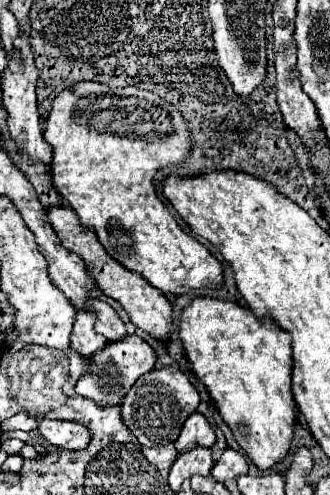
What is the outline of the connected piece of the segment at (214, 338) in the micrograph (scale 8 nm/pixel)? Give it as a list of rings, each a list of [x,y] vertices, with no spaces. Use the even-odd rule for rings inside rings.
[[[198,296],[182,310],[180,340],[194,374],[208,388],[218,412],[252,462],[260,470],[280,462],[290,448],[296,420],[290,392],[290,334],[270,316],[258,318],[236,302]]]

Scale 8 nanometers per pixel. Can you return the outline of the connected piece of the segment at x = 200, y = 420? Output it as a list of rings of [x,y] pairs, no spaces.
[[[194,412],[186,418],[182,432],[174,444],[176,444],[178,452],[184,452],[184,450],[190,450],[194,446],[208,446],[210,448],[214,442],[216,442],[214,428],[210,426],[210,422],[206,420],[204,414]]]

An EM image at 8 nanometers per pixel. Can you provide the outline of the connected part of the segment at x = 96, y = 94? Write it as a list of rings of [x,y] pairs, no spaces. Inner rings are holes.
[[[76,82],[74,86],[68,86],[66,90],[62,90],[54,102],[52,102],[52,110],[50,116],[46,118],[46,128],[44,128],[44,140],[52,144],[54,150],[54,158],[52,158],[52,184],[56,186],[58,194],[62,196],[62,200],[66,200],[70,204],[70,208],[76,212],[80,224],[84,228],[90,228],[96,232],[100,244],[104,246],[104,250],[116,258],[122,266],[126,266],[128,270],[140,272],[152,286],[156,286],[160,292],[164,292],[166,296],[178,296],[178,294],[186,294],[192,288],[218,288],[222,284],[222,266],[220,262],[206,250],[206,246],[201,244],[189,234],[185,233],[177,224],[172,214],[166,210],[166,206],[160,204],[160,198],[154,194],[154,172],[160,166],[168,166],[168,164],[180,164],[184,160],[184,156],[190,150],[190,132],[186,126],[186,120],[182,118],[182,114],[178,112],[178,108],[174,108],[172,104],[168,104],[164,98],[160,98],[154,92],[136,88],[136,86],[128,86],[128,88],[116,88],[112,90],[106,84],[98,84],[98,82]]]

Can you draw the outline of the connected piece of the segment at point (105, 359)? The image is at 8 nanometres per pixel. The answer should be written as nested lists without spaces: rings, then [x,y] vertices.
[[[126,336],[126,340],[108,342],[106,348],[92,354],[88,374],[78,380],[76,392],[84,398],[94,400],[96,404],[102,404],[102,406],[120,404],[124,394],[134,386],[134,380],[138,380],[142,374],[150,372],[154,368],[156,360],[158,360],[158,354],[140,336]]]

